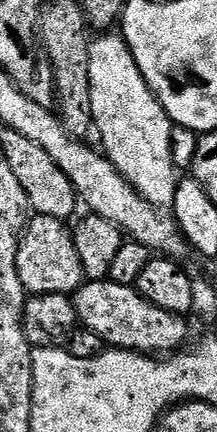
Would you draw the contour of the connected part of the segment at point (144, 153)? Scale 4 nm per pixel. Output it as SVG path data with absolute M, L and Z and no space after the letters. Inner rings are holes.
M101 34L89 45L91 50L91 110L95 132L101 135L100 147L110 162L127 178L127 182L147 202L151 202L157 208L168 209L175 198L178 177L175 175L173 159L171 158L171 134L174 123L163 110L163 106L157 100L157 96L149 89L131 50L127 46L124 36L120 34Z

